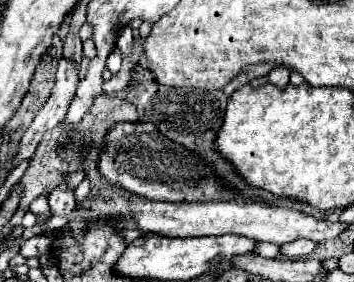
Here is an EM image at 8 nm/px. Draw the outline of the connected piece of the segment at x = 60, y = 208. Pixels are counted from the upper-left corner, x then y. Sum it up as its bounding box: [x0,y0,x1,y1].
[49,183,75,217]

